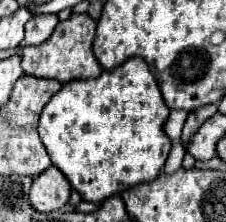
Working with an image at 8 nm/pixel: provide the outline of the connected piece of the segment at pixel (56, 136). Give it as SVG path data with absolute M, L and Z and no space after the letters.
M133 57L113 71L103 71L97 79L65 83L41 111L39 137L53 165L67 177L69 185L81 195L81 199L101 205L101 201L111 195L157 179L171 151L171 139L163 129L167 117L169 107L163 103L159 85L149 65L141 61L141 57Z

